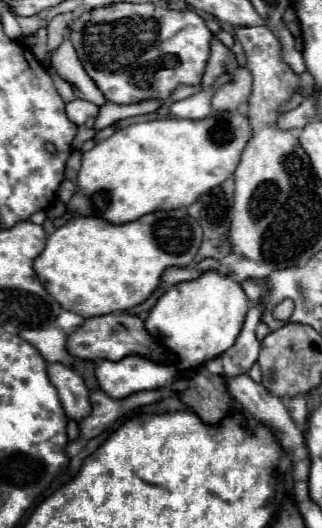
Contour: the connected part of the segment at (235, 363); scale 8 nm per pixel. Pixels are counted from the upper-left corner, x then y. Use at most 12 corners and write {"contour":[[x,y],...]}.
{"contour":[[262,304],[250,306],[234,346],[220,356],[226,376],[258,360]]}

